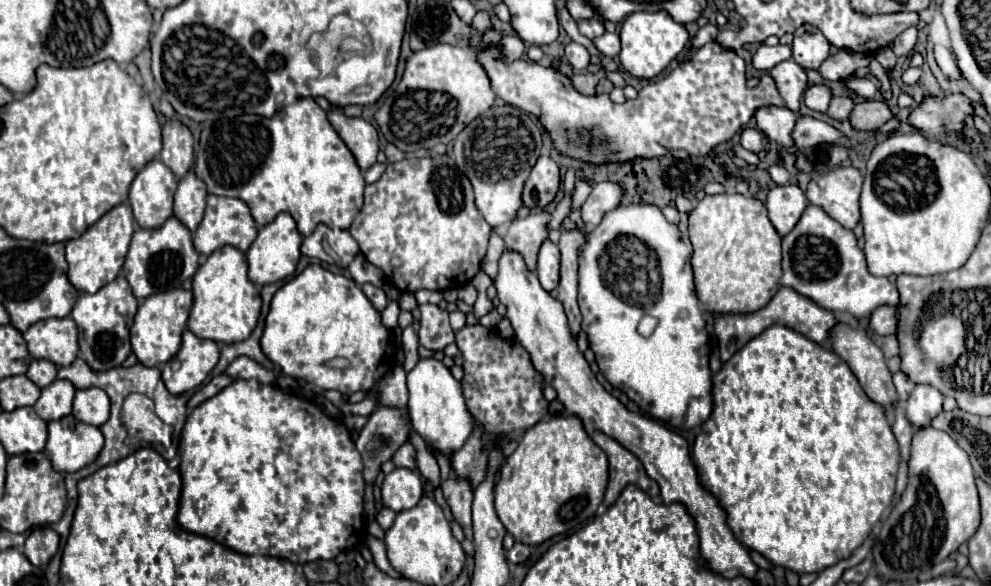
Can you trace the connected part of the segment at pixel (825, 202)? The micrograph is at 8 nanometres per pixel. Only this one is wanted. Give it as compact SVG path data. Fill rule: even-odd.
M839 166L821 178L809 182L807 200L823 208L843 228L853 230L859 220L859 194L863 176L853 166Z

